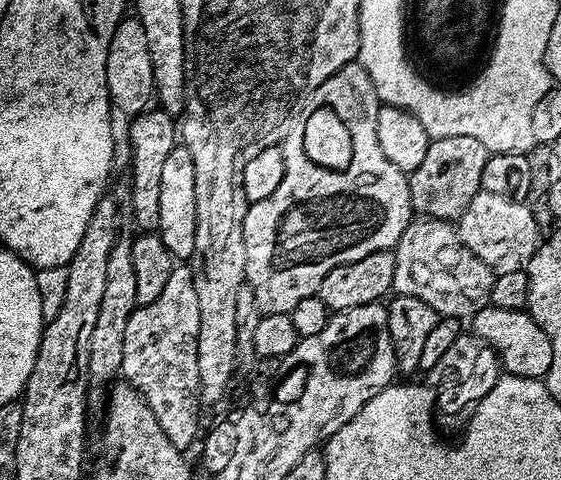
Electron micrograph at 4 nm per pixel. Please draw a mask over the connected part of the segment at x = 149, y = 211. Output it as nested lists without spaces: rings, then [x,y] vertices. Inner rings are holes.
[[[144,109],[131,123],[131,219],[143,233],[158,232],[161,221],[161,172],[169,153],[177,146],[177,123],[162,109]]]

